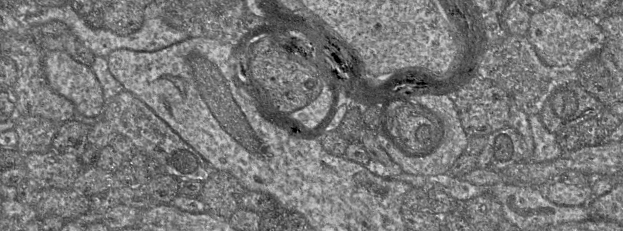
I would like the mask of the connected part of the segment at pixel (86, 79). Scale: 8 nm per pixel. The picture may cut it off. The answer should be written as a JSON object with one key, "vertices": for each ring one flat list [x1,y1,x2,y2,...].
{"vertices":[[53,50,46,53,43,68,51,89,70,100,78,113,91,118,103,112,102,87,91,67]]}

